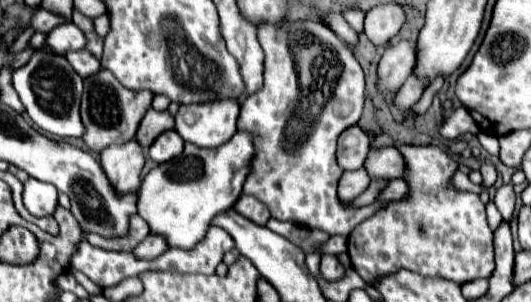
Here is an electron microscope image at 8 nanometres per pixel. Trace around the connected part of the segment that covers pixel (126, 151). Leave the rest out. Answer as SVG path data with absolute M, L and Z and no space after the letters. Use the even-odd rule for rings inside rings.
M127 142L123 146L111 146L101 152L101 168L107 174L111 186L119 194L137 192L141 186L141 168L145 164L143 150L137 142Z

